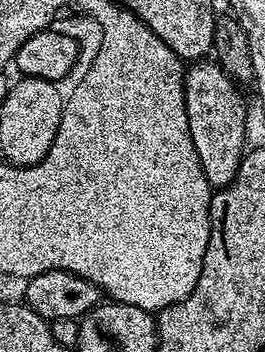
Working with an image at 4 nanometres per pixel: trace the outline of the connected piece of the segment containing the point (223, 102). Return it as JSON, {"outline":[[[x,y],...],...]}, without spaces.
{"outline":[[[197,60],[185,72],[185,107],[191,128],[191,140],[195,140],[195,152],[199,152],[199,164],[203,164],[203,176],[214,188],[229,186],[235,180],[237,169],[247,149],[245,143],[245,98],[240,94],[238,83],[234,82],[224,68],[213,60]]]}

